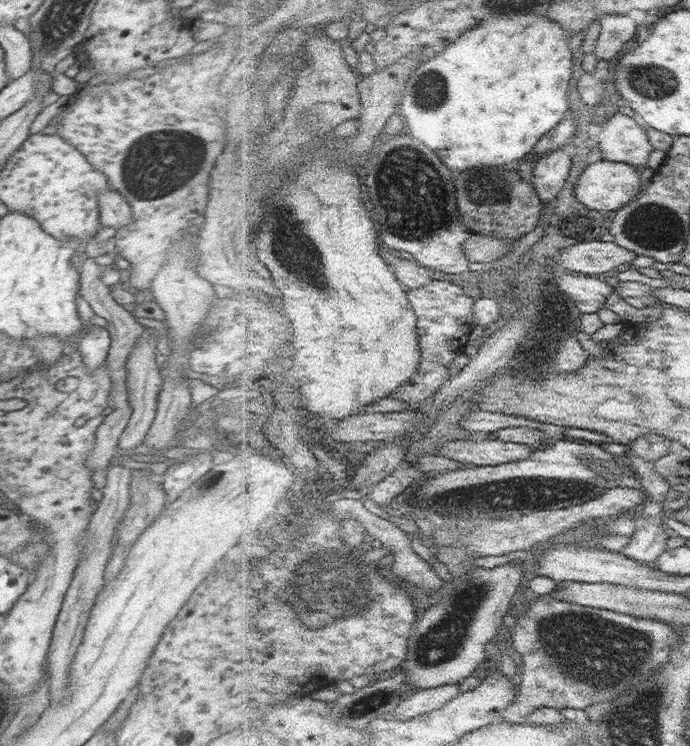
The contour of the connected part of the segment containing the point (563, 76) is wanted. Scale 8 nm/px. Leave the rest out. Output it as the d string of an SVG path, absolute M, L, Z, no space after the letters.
M520 12L520 14L511 13L512 16L506 16L506 18L490 18L490 16L486 16L484 18L484 21L479 22L477 26L475 26L474 29L466 32L458 42L454 43L452 47L449 47L444 51L444 53L441 53L436 57L436 59L432 59L430 63L426 63L422 66L419 66L419 68L414 71L414 74L412 74L410 80L408 81L407 88L404 90L404 93L402 95L402 102L400 106L399 113L401 116L405 119L405 124L407 126L407 131L411 134L413 134L416 138L421 139L424 141L429 147L432 147L444 160L446 160L446 164L452 168L452 170L458 170L458 172L466 172L466 170L470 170L470 168L476 168L480 169L482 167L504 167L509 166L511 164L517 165L518 163L521 163L523 159L526 159L528 157L533 157L534 150L536 148L536 145L548 134L549 132L552 132L555 130L556 127L559 126L559 124L563 123L563 120L567 118L568 114L568 96L570 96L570 86L575 86L574 84L570 84L570 82L573 82L574 76L574 51L572 52L572 46L570 46L570 40L572 40L572 33L568 31L568 29L564 29L564 26L560 25L560 23L556 23L552 21L547 16L536 16L536 12L534 14L530 14L530 12Z

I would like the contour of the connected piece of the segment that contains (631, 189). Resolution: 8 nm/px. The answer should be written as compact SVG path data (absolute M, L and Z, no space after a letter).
M607 158L592 164L579 177L576 197L584 205L601 212L617 212L629 202L636 201L647 184L640 182L642 169L628 162L614 162Z

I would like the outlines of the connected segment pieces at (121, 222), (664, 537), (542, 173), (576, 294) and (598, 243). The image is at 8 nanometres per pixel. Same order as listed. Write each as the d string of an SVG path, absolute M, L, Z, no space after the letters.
M103 190L104 194L99 196L99 213L101 224L104 227L124 229L134 221L133 212L125 196L118 191Z
M664 513L636 520L637 532L630 544L621 552L631 559L654 566L654 562L667 551L670 540L670 534L666 530L666 520L662 517Z
M563 150L534 160L536 167L532 182L545 202L545 207L562 194L572 172L572 162L573 154Z
M563 275L559 278L563 293L576 300L576 305L582 313L594 314L606 308L608 298L614 288L605 278Z
M600 239L564 248L555 259L570 270L587 274L606 274L622 264L631 264L638 255L638 252L620 246L616 240L604 242Z

